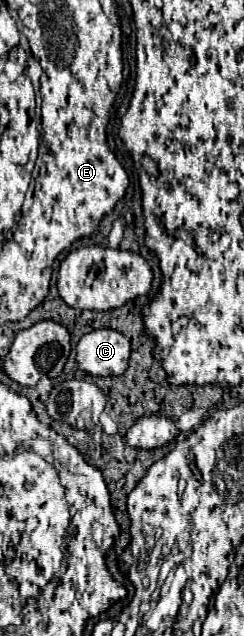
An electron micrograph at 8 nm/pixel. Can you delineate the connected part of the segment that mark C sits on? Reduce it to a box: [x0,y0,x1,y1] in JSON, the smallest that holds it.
[75,329,131,377]

